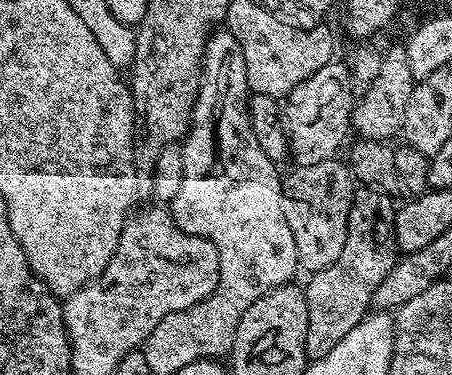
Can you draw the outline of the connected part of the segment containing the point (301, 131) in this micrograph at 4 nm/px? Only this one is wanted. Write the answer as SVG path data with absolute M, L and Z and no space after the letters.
M340 60L328 62L315 76L303 80L287 95L289 102L289 122L284 123L289 139L291 158L297 166L310 166L330 161L333 154L351 134L350 118L353 115L355 95L351 81L351 70Z

